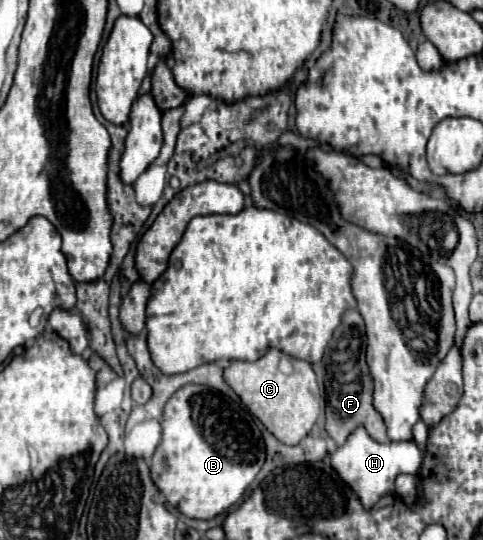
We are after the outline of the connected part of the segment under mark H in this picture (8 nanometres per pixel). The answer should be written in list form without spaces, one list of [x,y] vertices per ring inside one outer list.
[[[360,425],[354,429],[354,433],[346,439],[344,445],[340,445],[332,453],[332,467],[338,471],[338,475],[352,487],[352,491],[360,497],[364,507],[372,507],[382,495],[394,491],[394,479],[398,473],[412,473],[416,475],[422,465],[422,451],[412,441],[386,441],[378,443],[374,441],[368,431]]]

